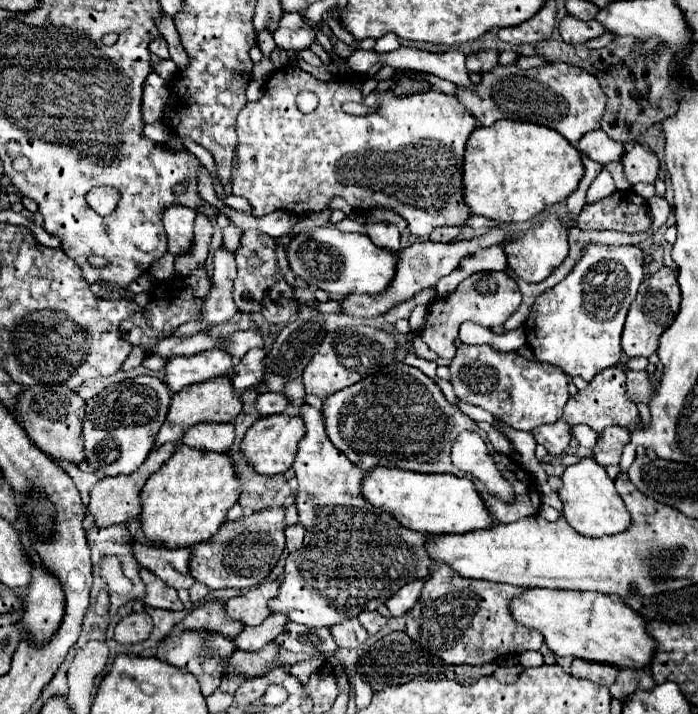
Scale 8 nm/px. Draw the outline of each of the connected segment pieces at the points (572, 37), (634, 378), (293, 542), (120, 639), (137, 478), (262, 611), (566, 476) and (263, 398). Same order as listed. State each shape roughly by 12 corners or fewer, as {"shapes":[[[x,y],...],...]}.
{"shapes":[[[565,15],[559,33],[565,43],[581,45],[603,35],[599,21]],[[647,371],[627,373],[627,397],[649,405],[657,389]],[[301,525],[285,527],[287,551],[301,547],[305,529]],[[145,611],[115,625],[117,643],[149,639],[153,621]],[[153,449],[131,475],[101,479],[87,513],[95,527],[135,519],[139,491],[175,451]],[[263,583],[225,601],[231,619],[259,625],[279,583]],[[593,457],[561,475],[563,517],[601,537],[625,531],[631,517]],[[259,395],[257,411],[265,415],[283,413],[287,399],[279,395]]]}

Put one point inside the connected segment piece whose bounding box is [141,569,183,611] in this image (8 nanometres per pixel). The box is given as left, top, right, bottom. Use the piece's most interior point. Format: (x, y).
(161, 596)

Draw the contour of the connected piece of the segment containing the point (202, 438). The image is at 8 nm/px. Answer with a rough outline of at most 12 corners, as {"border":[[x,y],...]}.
{"border":[[199,423],[183,445],[227,453],[233,423]]}

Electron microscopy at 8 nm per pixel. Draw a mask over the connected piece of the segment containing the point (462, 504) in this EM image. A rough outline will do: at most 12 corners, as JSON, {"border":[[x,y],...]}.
{"border":[[375,467],[361,495],[419,533],[489,527],[473,483]]}

